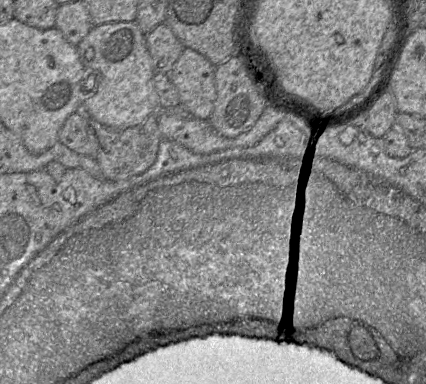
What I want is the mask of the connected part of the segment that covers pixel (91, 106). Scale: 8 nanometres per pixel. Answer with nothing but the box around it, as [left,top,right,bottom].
[77,21,159,129]

